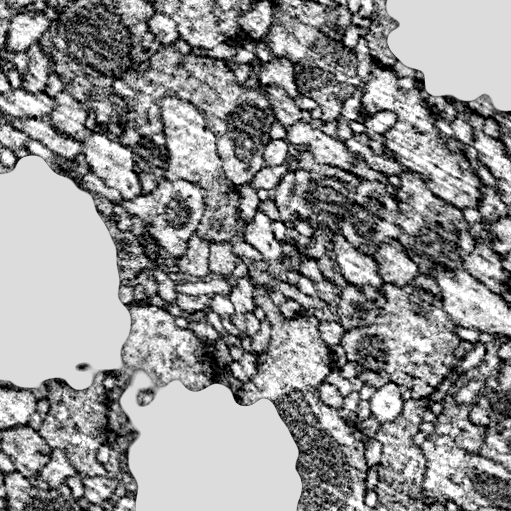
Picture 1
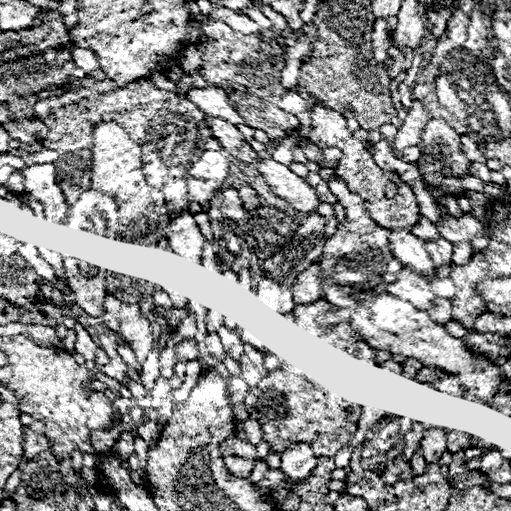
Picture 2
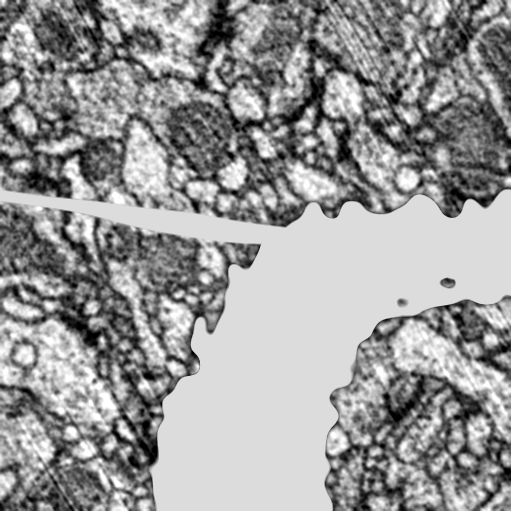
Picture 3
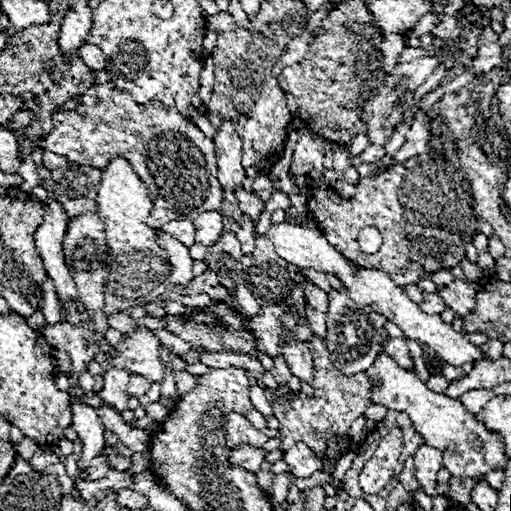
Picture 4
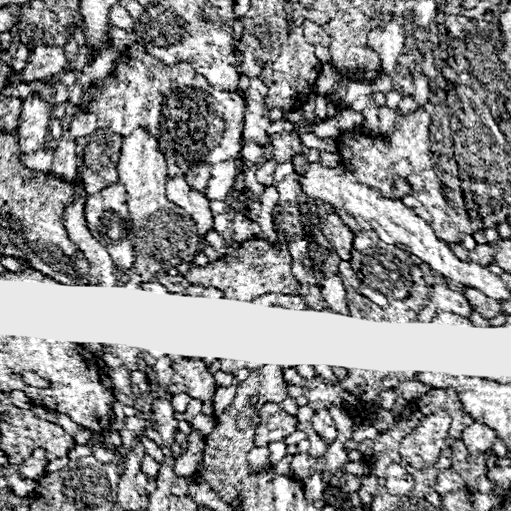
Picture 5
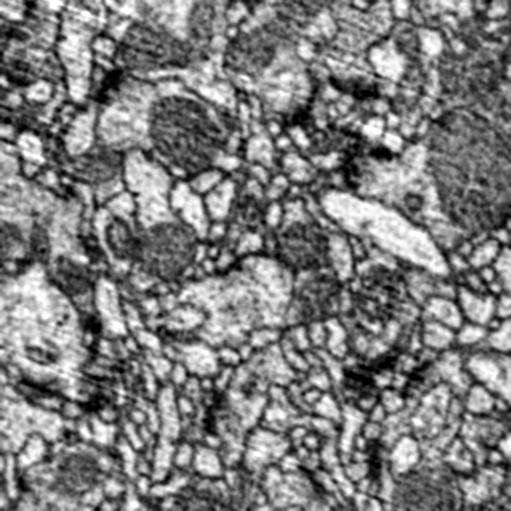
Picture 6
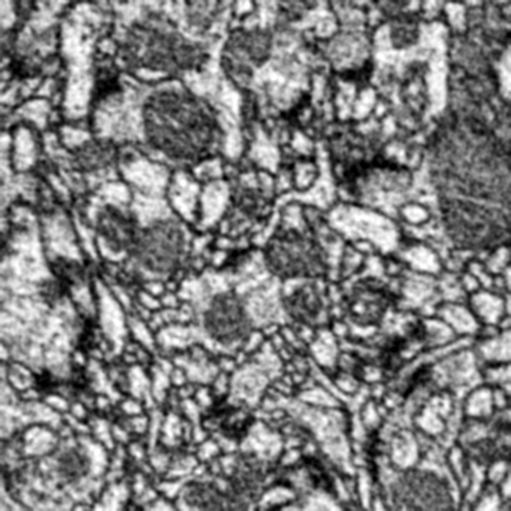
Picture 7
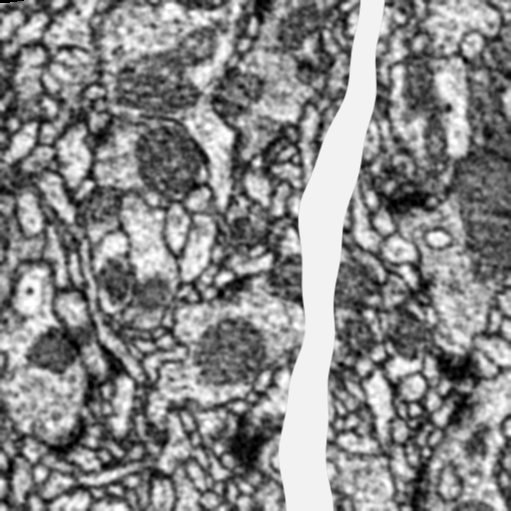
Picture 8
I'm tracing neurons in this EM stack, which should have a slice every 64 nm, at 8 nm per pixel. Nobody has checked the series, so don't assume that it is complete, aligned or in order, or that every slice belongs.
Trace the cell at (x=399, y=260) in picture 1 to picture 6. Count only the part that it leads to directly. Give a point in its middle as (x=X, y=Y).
(x=342, y=259)

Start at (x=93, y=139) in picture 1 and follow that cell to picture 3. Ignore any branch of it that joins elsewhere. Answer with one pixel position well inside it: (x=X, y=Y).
(x=81, y=229)

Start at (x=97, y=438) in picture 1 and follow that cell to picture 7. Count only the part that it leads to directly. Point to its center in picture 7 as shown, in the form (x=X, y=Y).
(x=7, y=416)

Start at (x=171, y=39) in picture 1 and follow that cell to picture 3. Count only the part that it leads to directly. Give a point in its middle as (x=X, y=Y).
(x=110, y=31)

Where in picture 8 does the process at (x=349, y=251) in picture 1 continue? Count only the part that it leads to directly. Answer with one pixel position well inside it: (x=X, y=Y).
(x=379, y=391)

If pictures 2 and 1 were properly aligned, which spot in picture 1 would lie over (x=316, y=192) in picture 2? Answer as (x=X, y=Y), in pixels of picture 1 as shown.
(x=365, y=158)

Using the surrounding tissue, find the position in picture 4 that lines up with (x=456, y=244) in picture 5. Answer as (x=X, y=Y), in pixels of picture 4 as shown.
(x=417, y=292)

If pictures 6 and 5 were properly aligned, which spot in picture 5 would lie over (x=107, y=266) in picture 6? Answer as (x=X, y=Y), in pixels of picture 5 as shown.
(x=101, y=253)

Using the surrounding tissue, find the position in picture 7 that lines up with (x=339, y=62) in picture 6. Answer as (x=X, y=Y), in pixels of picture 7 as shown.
(x=340, y=55)

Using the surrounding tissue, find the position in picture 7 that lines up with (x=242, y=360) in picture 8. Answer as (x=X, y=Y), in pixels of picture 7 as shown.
(x=235, y=327)

